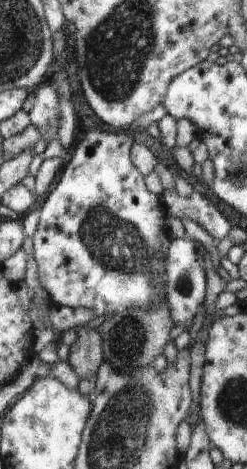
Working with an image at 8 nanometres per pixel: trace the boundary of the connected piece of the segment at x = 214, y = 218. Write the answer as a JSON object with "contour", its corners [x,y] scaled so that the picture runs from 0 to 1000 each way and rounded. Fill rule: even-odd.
{"contour":[[[668,403],[652,416],[672,463],[765,467],[806,478],[866,507],[895,514],[931,495],[935,480],[830,418],[781,409],[765,420]]]}

